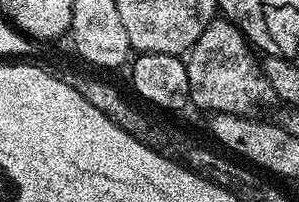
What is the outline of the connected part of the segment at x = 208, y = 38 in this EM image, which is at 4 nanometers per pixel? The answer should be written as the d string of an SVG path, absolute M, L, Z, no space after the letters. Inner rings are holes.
M216 18L197 38L197 42L186 53L185 63L189 74L190 103L204 108L207 114L228 112L234 116L250 117L259 104L272 103L275 91L265 78L256 53L238 26L226 18Z

